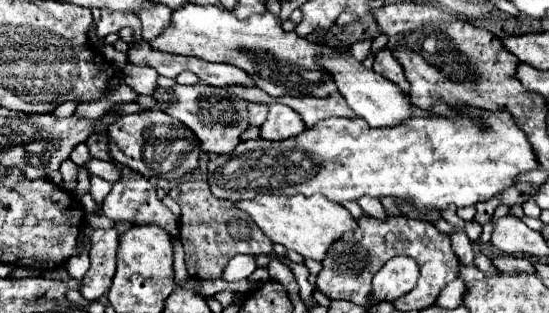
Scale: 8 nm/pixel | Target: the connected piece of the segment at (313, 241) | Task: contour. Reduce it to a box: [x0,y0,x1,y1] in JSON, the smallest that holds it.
[236,195,356,261]

